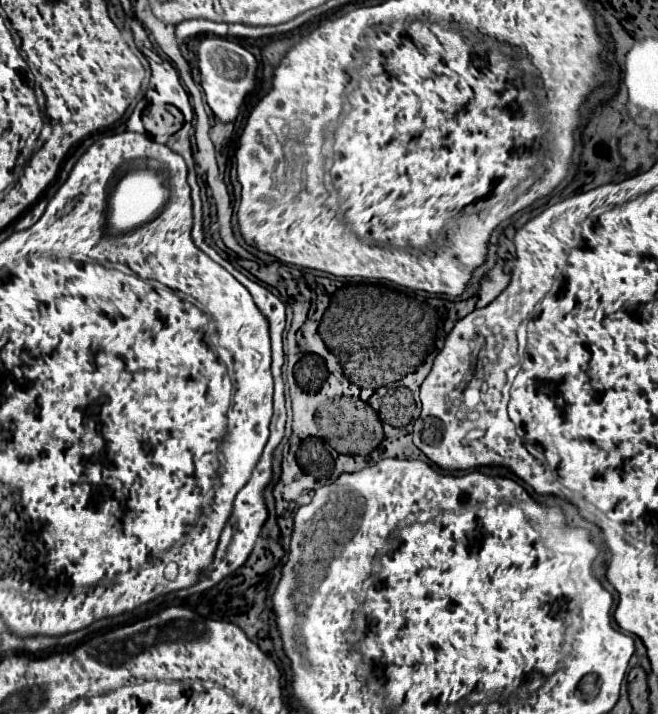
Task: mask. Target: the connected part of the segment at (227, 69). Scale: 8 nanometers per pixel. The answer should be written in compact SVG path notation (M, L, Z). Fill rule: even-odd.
M208 35L200 42L197 57L202 88L206 92L210 110L218 120L232 122L238 116L244 96L254 88L254 74L258 66L256 58L232 39L216 35Z

